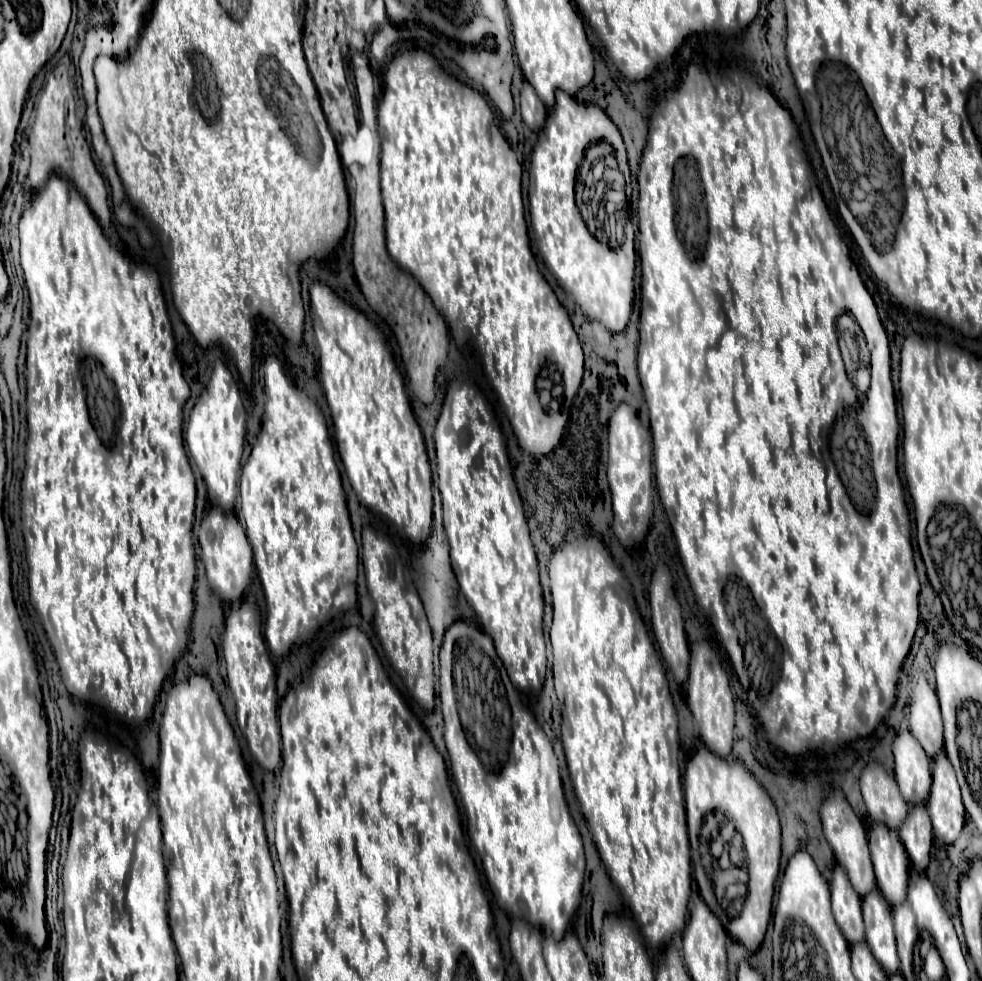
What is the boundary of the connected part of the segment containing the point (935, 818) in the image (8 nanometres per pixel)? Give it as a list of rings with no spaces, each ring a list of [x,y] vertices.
[[[939,752],[933,760],[933,784],[927,800],[927,810],[935,830],[935,838],[945,844],[953,844],[963,828],[965,808],[961,802],[961,790],[955,778],[955,770],[945,752]]]

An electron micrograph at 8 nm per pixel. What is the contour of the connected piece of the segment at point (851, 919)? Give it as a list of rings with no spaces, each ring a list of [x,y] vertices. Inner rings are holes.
[[[839,866],[831,870],[831,904],[833,904],[835,922],[841,928],[845,940],[851,946],[863,942],[861,900],[859,896],[855,896],[851,884],[847,884],[847,874]]]

